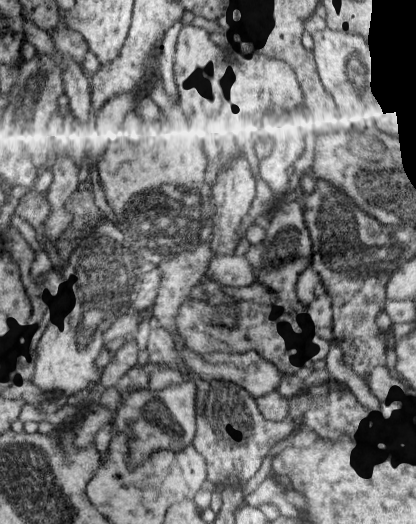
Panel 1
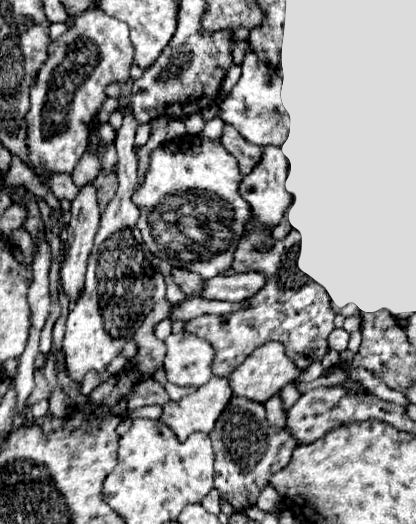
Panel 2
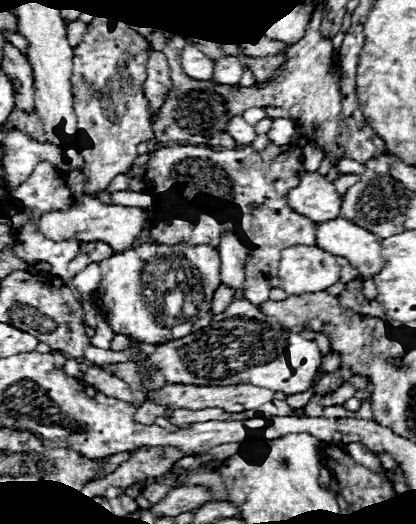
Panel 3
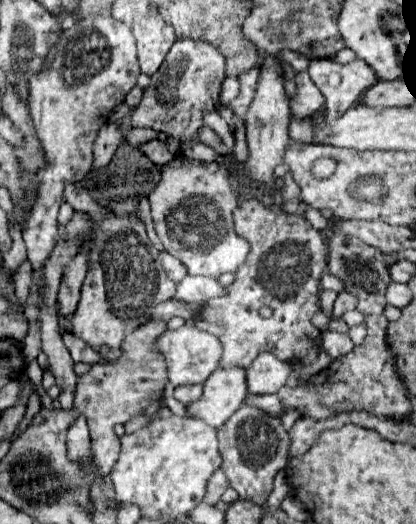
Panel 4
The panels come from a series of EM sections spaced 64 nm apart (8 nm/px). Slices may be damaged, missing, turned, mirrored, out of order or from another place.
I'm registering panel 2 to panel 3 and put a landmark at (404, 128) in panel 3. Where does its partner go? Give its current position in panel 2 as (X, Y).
(306, 471)

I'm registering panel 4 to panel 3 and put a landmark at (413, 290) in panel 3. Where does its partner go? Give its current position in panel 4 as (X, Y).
(152, 456)

